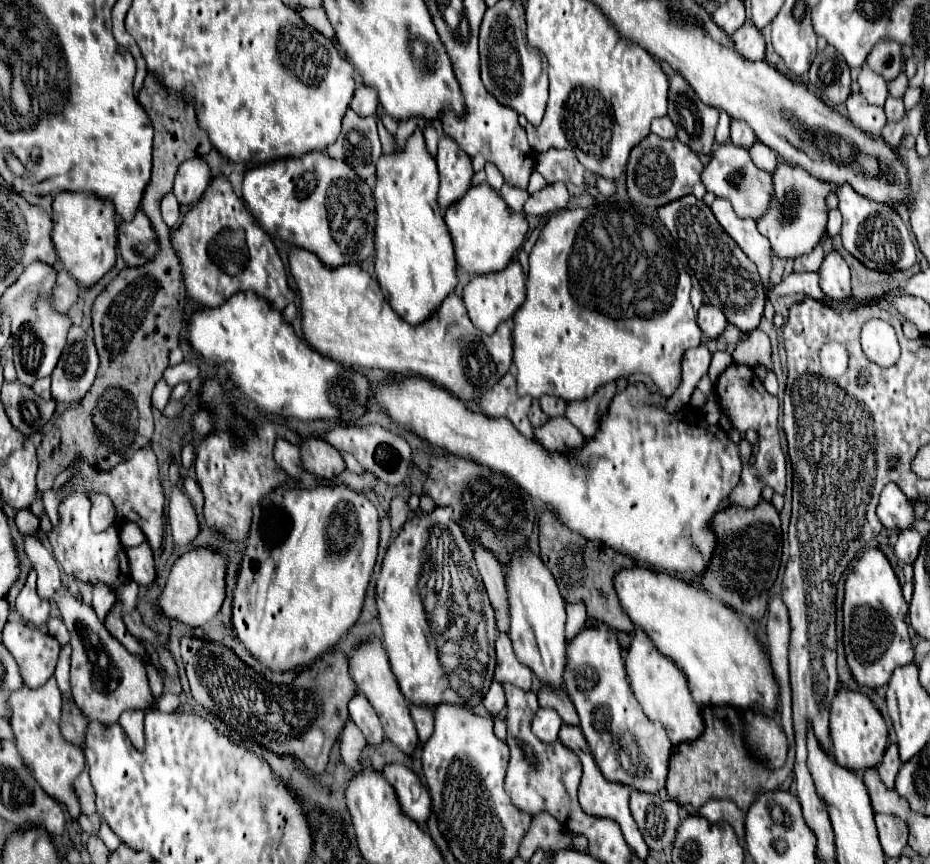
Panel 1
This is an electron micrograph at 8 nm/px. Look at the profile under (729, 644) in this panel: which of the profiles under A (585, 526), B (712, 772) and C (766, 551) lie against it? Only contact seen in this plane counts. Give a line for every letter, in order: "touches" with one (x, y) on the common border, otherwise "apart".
A: touches (666, 571)
B: touches (724, 705)
C: touches (715, 598)

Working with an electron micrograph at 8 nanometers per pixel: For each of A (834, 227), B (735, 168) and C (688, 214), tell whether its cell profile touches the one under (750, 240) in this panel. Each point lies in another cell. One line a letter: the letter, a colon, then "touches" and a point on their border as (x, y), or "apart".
A: apart
B: touches (734, 209)
C: touches (744, 254)

